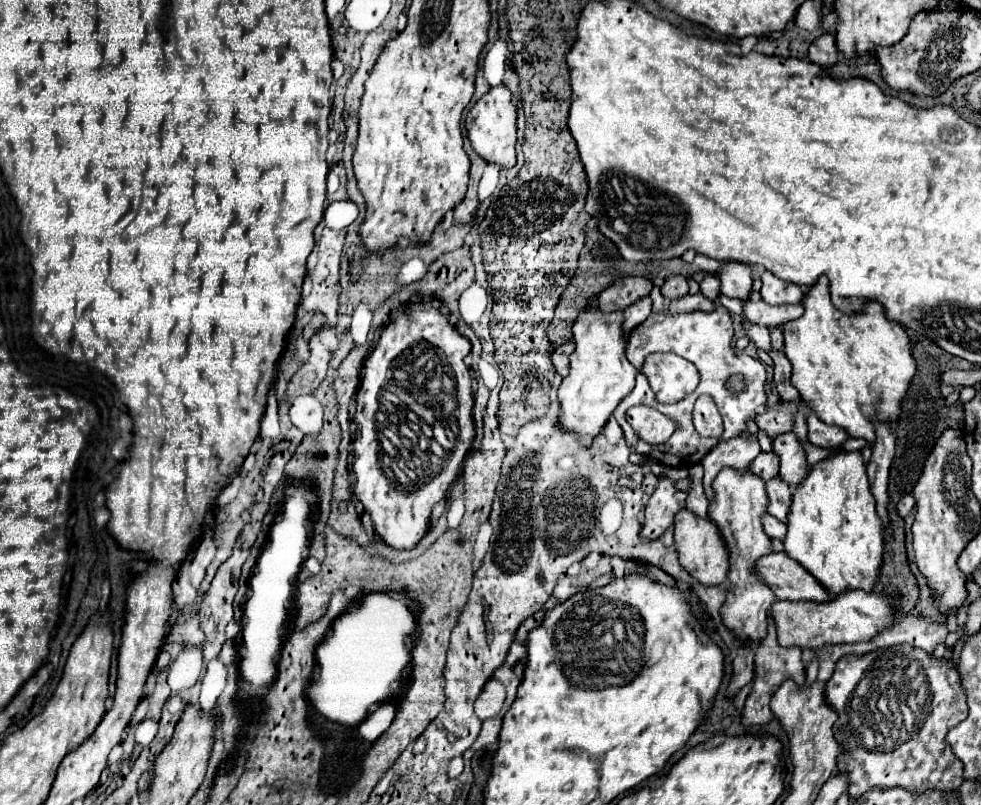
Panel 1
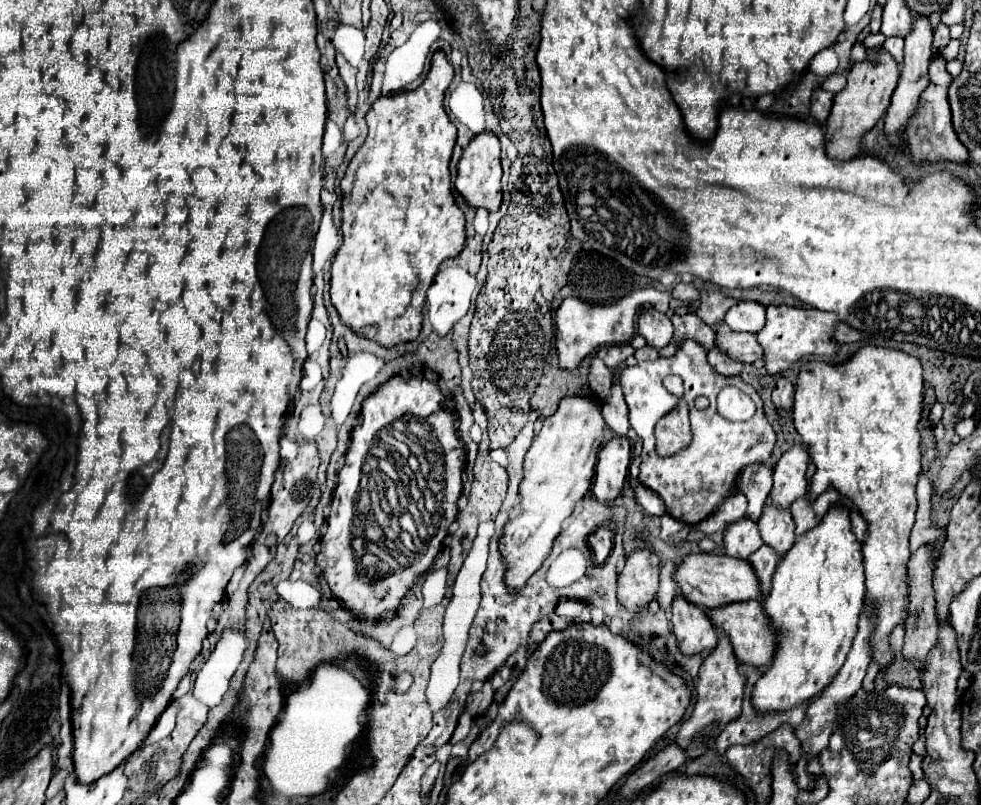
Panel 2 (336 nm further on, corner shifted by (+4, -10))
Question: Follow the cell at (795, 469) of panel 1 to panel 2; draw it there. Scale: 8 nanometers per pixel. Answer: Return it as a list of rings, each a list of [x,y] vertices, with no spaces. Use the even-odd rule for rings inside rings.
[[[776,503],[764,505],[764,511],[758,519],[762,539],[766,545],[774,547],[782,557],[796,541],[796,523],[788,507],[778,507]]]

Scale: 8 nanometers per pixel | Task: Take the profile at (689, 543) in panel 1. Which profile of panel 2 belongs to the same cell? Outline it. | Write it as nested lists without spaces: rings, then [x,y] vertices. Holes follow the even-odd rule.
[[[676,595],[672,601],[672,625],[682,653],[708,653],[718,643],[718,629],[706,617],[708,609]]]

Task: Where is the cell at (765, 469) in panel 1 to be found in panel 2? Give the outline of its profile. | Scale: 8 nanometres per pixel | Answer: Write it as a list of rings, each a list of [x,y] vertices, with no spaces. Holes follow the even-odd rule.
[[[750,517],[732,523],[724,531],[724,547],[730,557],[748,559],[750,553],[754,553],[762,545],[762,537],[758,531],[758,523]]]

